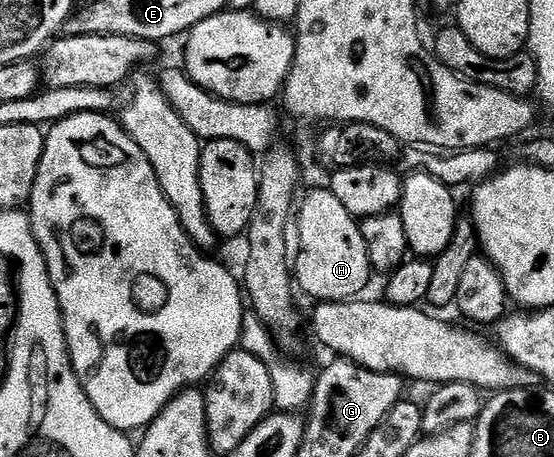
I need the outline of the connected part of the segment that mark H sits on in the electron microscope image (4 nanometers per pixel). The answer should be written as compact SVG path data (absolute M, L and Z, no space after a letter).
M321 188L321 190L313 190L305 199L300 199L299 205L295 210L295 234L297 230L297 242L295 238L295 257L291 262L291 274L295 279L296 285L305 294L310 294L311 297L317 298L313 300L320 300L321 302L348 302L356 299L365 290L365 285L369 282L369 274L371 275L371 267L369 264L369 257L367 256L367 244L363 240L363 232L359 225L358 219L351 216L351 212L347 212L347 208L343 208L343 204L339 204L339 200L335 200L335 196L328 188Z

